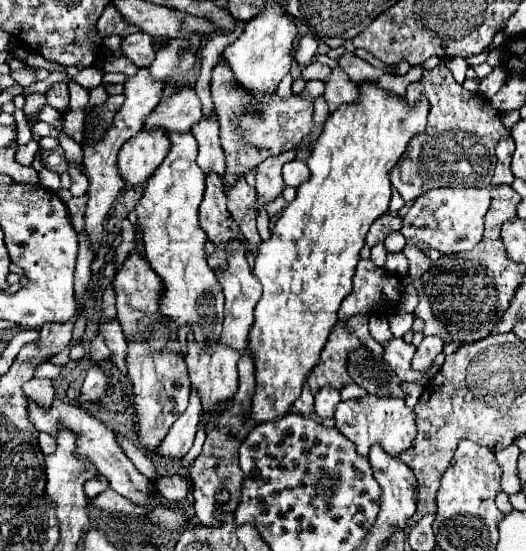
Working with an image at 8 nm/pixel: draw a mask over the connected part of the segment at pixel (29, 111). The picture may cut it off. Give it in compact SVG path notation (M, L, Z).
M36 94L28 96L28 98L26 98L26 104L24 104L24 114L26 114L26 118L30 120L34 114L38 114L44 104L46 104L44 96L40 96L40 100L36 100Z

